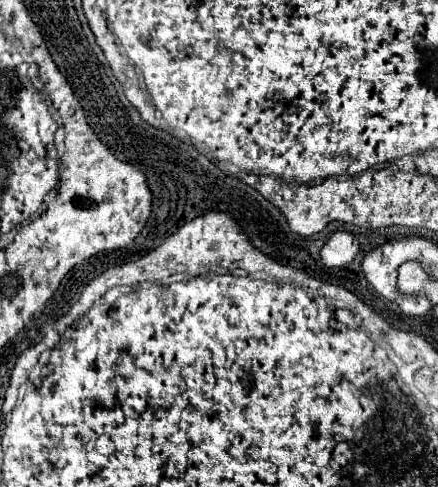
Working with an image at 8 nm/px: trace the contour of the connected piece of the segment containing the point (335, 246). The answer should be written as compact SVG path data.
M335 231L321 249L321 261L325 267L341 267L355 259L359 253L359 241L347 231Z

